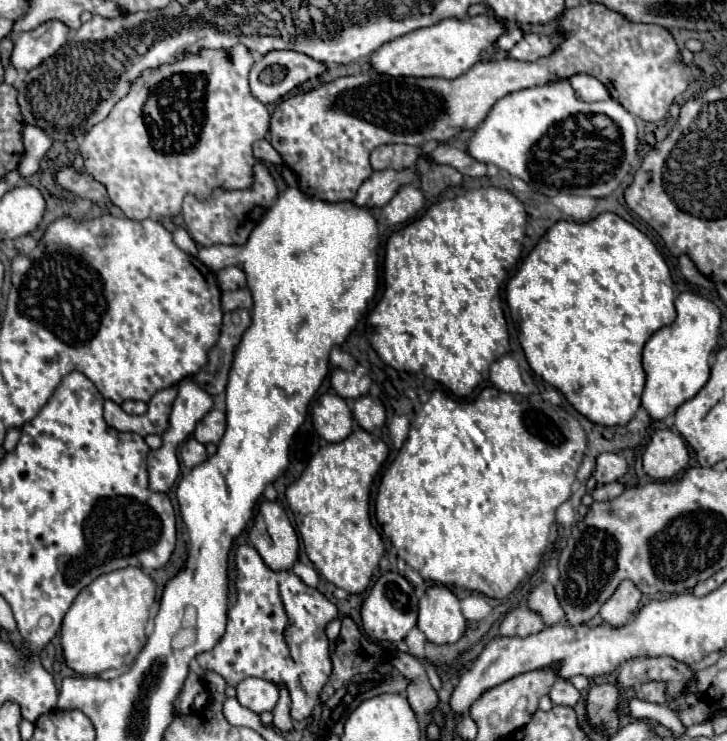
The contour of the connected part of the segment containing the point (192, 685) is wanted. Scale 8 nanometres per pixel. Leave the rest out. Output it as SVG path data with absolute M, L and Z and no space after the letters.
M190 669L188 677L186 677L186 681L184 681L182 693L180 693L180 713L188 713L188 711L190 711L192 701L194 701L196 693L198 693L202 687L204 687L204 683L202 683L200 675L198 675L194 669Z

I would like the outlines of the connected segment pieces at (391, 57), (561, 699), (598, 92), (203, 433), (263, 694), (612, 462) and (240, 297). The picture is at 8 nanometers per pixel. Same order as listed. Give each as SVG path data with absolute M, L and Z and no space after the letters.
M478 15L464 21L446 19L438 25L430 25L430 29L416 29L414 33L406 33L406 37L388 41L386 45L382 45L382 49L376 49L368 61L370 67L382 75L454 79L466 73L466 69L470 69L478 61L490 59L496 49L494 43L502 33L504 27L488 15Z
M556 679L556 683L550 689L552 705L574 707L580 697L580 691L566 679Z
M574 75L570 79L570 85L572 89L576 91L576 95L586 101L586 103L596 103L596 101L604 101L608 99L608 91L606 87L596 79L596 77L590 77L590 75Z
M212 409L194 429L194 439L200 443L218 443L226 429L226 415L222 409Z
M246 677L238 683L236 697L240 705L248 707L254 713L272 711L278 701L278 689L274 683L258 679L258 677Z
M600 453L596 457L596 471L594 471L594 479L598 483L612 483L618 481L626 475L628 465L626 459L622 455L616 453Z
M242 287L238 291L228 291L222 293L222 307L224 311L234 311L234 309L252 309L252 295L248 287Z

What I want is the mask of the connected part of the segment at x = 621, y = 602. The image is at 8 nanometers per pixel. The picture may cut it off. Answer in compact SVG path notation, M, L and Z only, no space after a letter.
M622 581L622 585L618 585L618 589L612 593L610 601L606 601L600 609L604 623L608 623L612 627L624 625L630 619L630 615L634 613L634 609L638 607L640 597L642 597L642 593L638 591L638 587L632 581Z

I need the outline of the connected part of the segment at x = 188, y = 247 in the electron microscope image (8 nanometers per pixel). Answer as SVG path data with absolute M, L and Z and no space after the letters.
M182 227L176 229L176 233L174 233L174 243L176 243L182 251L186 251L186 253L190 253L190 255L196 255L196 243L194 243L192 237L186 233L186 229L182 229Z

